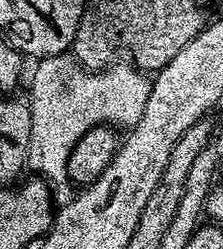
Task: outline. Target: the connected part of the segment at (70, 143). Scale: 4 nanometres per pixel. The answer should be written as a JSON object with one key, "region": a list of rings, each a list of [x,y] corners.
{"region":[[[67,55],[46,56],[32,72],[32,121],[28,158],[36,167],[39,179],[52,189],[57,201],[63,202],[73,195],[68,179],[68,155],[74,150],[78,138],[99,124],[131,126],[142,118],[146,98],[152,89],[149,77],[131,63],[113,63],[99,70],[85,70]]]}

